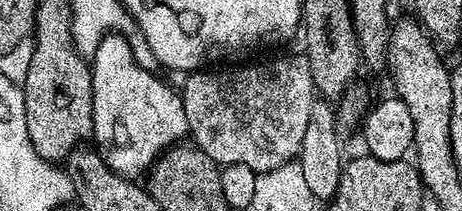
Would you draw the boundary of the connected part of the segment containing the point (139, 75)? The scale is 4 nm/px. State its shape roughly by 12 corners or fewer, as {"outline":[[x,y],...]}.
{"outline":[[107,34],[90,57],[92,134],[140,178],[189,135],[184,98]]}

